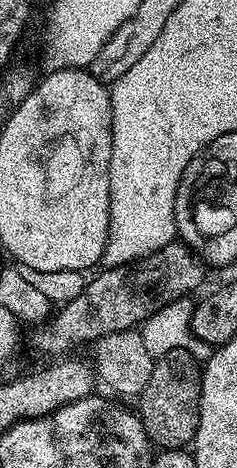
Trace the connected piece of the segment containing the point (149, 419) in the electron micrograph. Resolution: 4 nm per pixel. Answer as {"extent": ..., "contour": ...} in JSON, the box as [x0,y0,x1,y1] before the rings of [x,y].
{"extent":[138,351,201,449],"contour":[[[177,351],[153,360],[150,383],[146,383],[138,398],[138,416],[153,446],[183,449],[195,442],[200,418],[201,376],[201,366],[188,353]]]}

